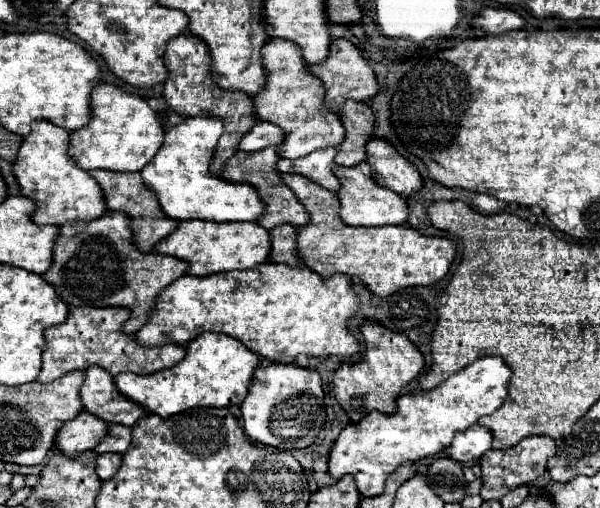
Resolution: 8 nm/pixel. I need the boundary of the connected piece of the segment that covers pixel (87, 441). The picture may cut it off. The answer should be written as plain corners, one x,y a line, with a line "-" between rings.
82,412
76,418
62,424
62,428
56,434
54,446
68,458
76,458
76,454
82,454
84,450
92,450
94,446
98,446
98,442
106,436
106,430
106,422
98,422
98,418
92,418
92,414

